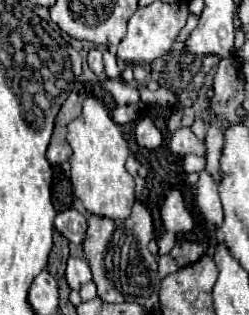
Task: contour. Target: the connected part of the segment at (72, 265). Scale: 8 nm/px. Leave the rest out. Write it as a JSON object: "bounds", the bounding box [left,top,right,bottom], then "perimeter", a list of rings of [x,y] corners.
{"bounds":[67,257,91,289],"perimeter":[[[69,257],[67,261],[67,283],[71,289],[77,289],[85,283],[91,281],[91,269],[89,265],[85,263],[85,259],[75,259],[75,257]]]}

